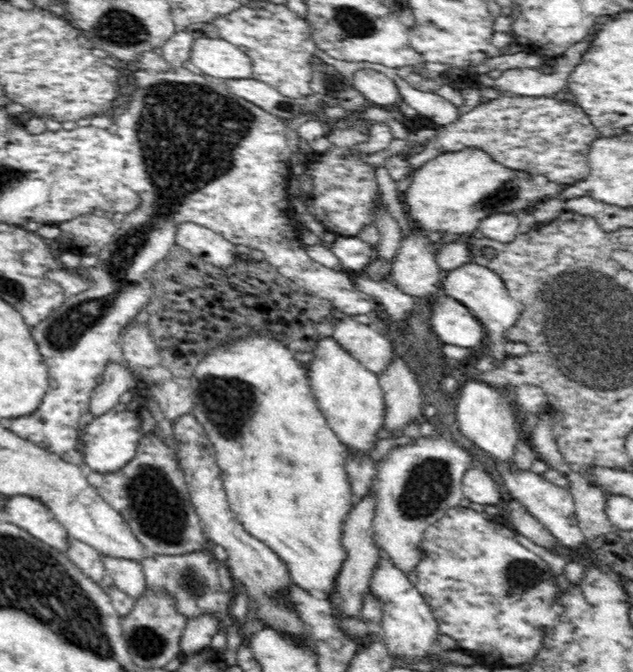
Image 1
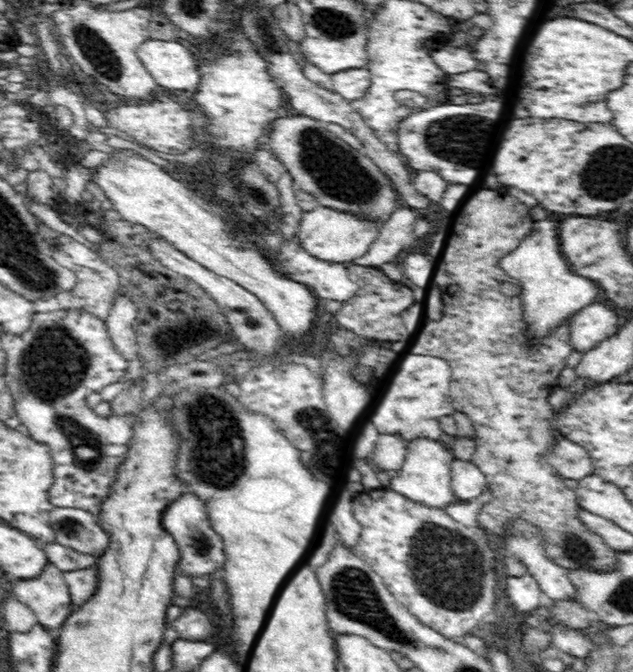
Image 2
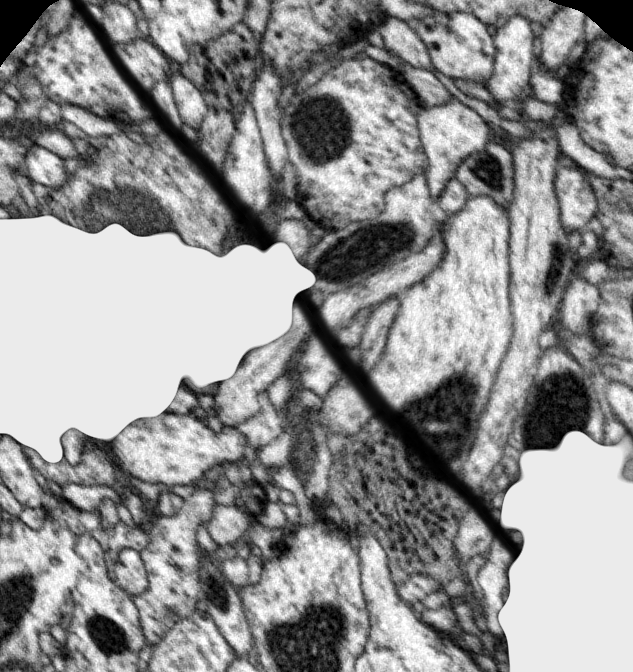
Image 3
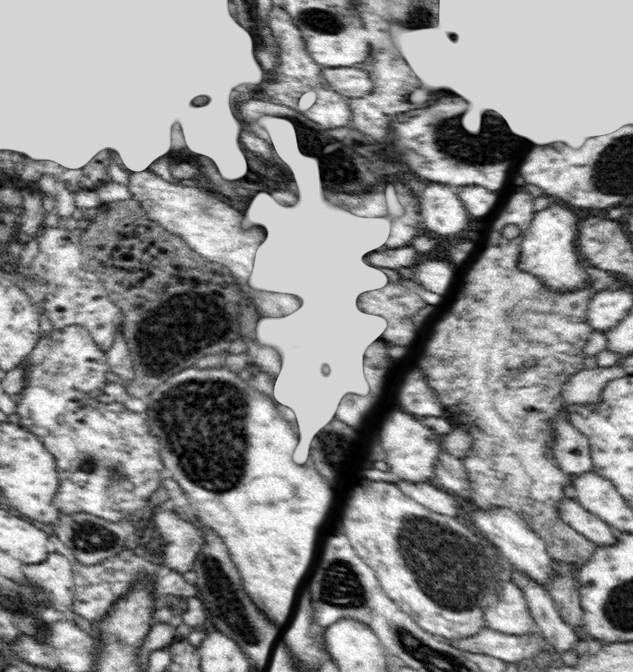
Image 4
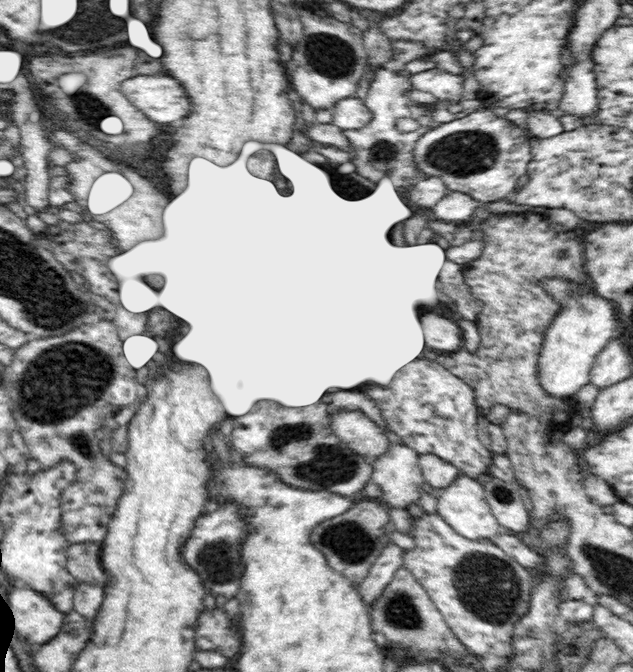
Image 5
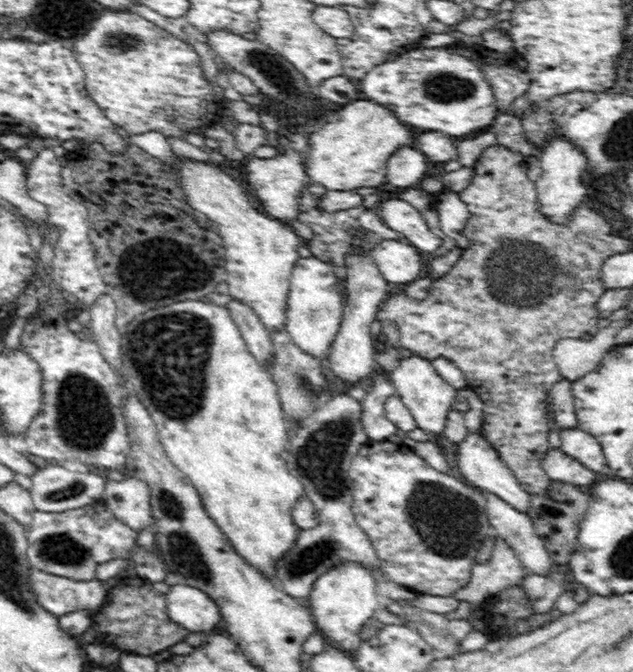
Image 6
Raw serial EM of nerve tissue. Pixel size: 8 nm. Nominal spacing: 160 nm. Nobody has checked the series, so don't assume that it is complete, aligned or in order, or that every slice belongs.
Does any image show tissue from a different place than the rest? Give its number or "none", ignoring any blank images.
none

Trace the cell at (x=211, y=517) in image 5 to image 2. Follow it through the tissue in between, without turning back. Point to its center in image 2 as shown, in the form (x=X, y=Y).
(x=202, y=553)

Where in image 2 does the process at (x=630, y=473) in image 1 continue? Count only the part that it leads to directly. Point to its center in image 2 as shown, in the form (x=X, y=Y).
(x=596, y=495)

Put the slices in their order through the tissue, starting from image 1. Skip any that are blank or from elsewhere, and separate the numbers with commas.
1, 3, 6, 4, 2, 5

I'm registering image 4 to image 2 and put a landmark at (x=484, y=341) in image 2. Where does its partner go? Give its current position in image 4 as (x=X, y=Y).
(x=480, y=340)

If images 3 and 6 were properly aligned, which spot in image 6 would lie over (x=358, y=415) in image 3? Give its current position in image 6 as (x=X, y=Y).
(x=248, y=251)

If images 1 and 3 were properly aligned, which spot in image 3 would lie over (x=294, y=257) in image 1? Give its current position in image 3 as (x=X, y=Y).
(x=312, y=486)

